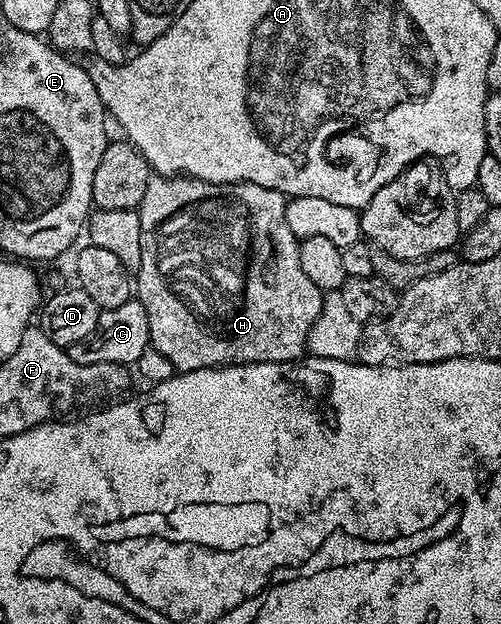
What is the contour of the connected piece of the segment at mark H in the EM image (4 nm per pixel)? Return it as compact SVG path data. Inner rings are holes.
M184 176L150 177L147 192L143 192L139 207L143 256L139 268L135 271L135 298L143 304L147 312L152 349L167 356L174 371L198 370L212 366L242 366L256 362L296 362L306 353L305 341L307 336L313 333L315 320L319 320L323 291L315 288L315 284L311 284L311 279L303 273L303 268L299 268L299 239L293 235L291 228L287 228L286 201L286 195L275 188L263 188L250 182L215 184Z

